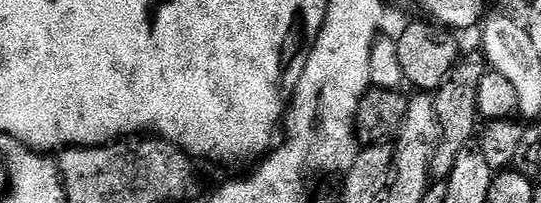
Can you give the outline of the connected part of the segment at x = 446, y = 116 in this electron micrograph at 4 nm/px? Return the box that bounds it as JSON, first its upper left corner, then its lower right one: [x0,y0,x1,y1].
[429,54,487,180]

